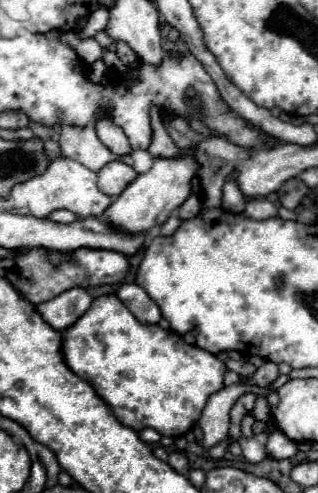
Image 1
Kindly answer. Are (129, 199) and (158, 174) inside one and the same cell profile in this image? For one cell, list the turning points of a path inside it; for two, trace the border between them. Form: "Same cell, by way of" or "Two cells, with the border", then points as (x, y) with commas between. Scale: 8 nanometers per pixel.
Same cell, by way of (147, 192)

